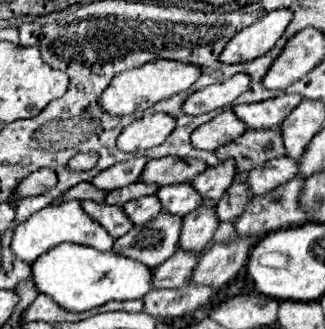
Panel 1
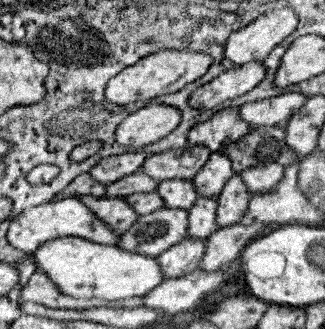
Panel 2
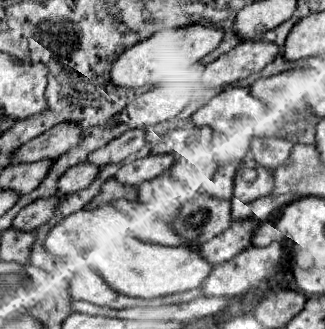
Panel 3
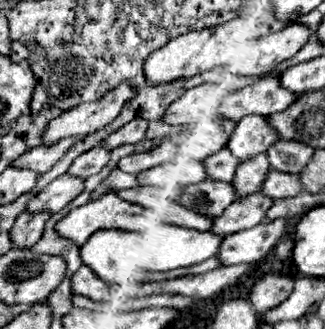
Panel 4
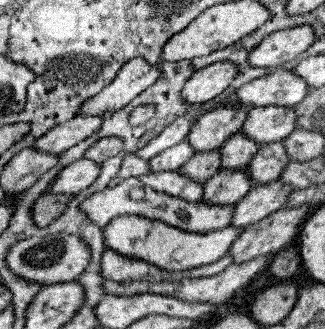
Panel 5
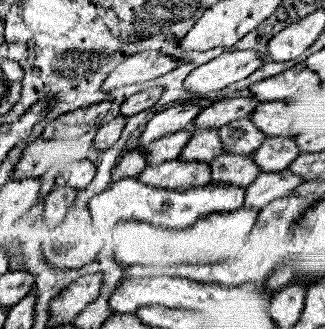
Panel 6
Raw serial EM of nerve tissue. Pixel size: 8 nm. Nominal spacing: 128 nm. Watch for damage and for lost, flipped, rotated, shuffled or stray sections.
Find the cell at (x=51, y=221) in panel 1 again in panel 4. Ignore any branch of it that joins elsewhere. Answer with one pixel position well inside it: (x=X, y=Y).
(x=107, y=213)

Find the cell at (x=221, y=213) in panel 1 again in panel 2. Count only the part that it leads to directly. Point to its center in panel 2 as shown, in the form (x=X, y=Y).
(x=232, y=205)

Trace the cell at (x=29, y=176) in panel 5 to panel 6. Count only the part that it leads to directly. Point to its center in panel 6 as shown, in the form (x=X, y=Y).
(x=37, y=158)

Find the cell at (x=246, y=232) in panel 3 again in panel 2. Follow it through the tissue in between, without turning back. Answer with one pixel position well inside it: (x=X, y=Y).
(x=183, y=259)

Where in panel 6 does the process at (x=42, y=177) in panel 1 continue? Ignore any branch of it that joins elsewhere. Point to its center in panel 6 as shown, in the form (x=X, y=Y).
(x=108, y=135)

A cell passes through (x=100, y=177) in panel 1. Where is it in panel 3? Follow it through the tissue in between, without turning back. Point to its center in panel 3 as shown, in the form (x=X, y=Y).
(x=143, y=170)

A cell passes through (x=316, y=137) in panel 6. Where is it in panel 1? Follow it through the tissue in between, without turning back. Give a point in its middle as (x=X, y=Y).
(x=261, y=180)

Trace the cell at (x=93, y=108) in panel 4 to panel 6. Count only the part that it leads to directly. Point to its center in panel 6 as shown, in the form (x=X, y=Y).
(x=142, y=68)

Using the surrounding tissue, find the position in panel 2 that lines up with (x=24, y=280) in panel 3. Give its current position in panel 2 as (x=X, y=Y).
(x=1, y=264)

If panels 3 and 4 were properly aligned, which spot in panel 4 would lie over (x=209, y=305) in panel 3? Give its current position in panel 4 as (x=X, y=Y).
(x=196, y=288)

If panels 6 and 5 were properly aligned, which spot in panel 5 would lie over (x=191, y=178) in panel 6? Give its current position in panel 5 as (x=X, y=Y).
(x=201, y=180)

